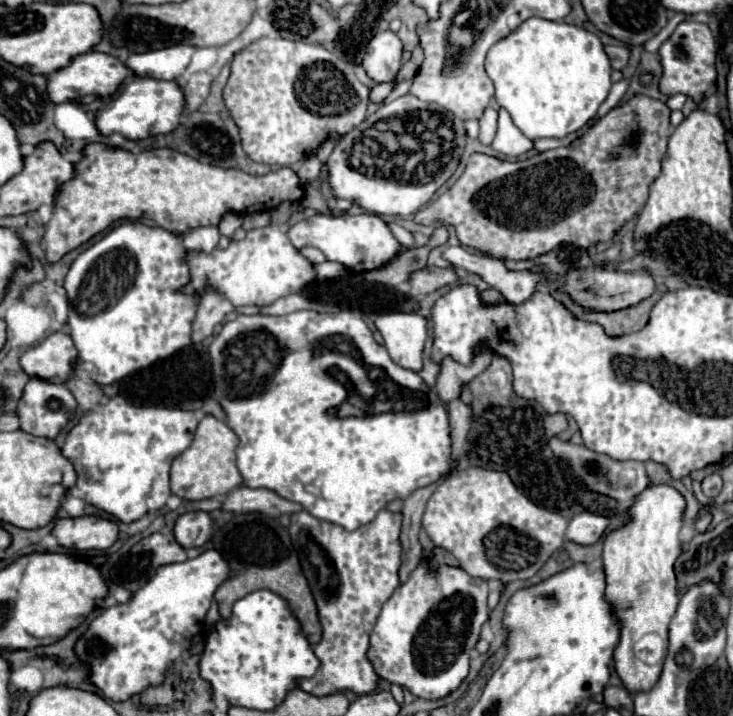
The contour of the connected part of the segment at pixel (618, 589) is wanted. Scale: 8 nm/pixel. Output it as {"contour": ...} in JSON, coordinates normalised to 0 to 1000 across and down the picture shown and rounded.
{"contour":[[[887,675],[857,711],[859,728],[832,742],[824,753],[821,781],[829,814],[827,834],[838,845],[843,867],[849,853],[849,884],[846,901],[838,912],[838,926],[851,959],[859,965],[887,962],[903,937],[906,909],[898,909],[895,923],[876,920],[868,915],[868,898],[887,884],[898,887],[906,895],[906,904],[911,898],[911,870],[928,839],[920,786],[933,772],[928,756],[933,714],[936,697],[917,677]]]}

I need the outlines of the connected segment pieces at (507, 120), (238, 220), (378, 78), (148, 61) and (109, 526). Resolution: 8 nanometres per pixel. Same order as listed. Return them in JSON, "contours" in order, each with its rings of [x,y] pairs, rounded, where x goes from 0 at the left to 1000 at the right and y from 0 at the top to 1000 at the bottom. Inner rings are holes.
{"contours":[[[[682,152],[682,158],[679,158],[679,186],[671,197],[671,205],[679,214],[707,219],[707,216],[726,208],[726,197],[718,194],[712,189],[712,183],[698,172],[698,163],[693,161],[693,155]]],[[[311,297],[311,300],[306,300],[306,306],[300,309],[297,320],[300,320],[303,328],[317,331],[317,328],[322,325],[322,320],[327,320],[327,314],[330,314],[330,303],[327,303],[325,297]]],[[[535,43],[513,46],[499,68],[494,94],[513,116],[529,116],[540,108],[548,91],[548,60]]],[[[237,63],[218,71],[202,71],[191,77],[177,77],[172,94],[180,96],[188,108],[207,108],[237,113],[256,94],[267,66],[262,63]]],[[[117,719],[98,725],[95,753],[93,753],[93,725],[79,725],[71,747],[76,750],[79,761],[87,767],[147,767],[161,750],[161,733],[150,725],[136,725],[131,719]]]]}

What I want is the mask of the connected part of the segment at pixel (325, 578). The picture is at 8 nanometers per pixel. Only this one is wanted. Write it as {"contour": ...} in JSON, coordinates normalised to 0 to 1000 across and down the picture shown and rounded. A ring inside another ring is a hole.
{"contour":[[[521,711],[513,725],[486,742],[472,742],[464,733],[437,728],[426,722],[420,714],[407,714],[396,719],[396,753],[407,772],[415,806],[420,809],[420,820],[431,837],[434,865],[439,873],[439,892],[428,901],[428,915],[437,920],[437,932],[428,946],[423,948],[407,948],[407,959],[423,971],[439,973],[453,971],[461,965],[480,965],[488,971],[502,971],[513,965],[516,959],[516,943],[508,932],[508,923],[502,920],[505,906],[505,884],[510,878],[510,870],[521,853],[521,845],[529,839],[535,825],[546,817],[543,795],[548,789],[546,772],[546,736],[548,736],[548,716],[535,716],[529,711]]]}

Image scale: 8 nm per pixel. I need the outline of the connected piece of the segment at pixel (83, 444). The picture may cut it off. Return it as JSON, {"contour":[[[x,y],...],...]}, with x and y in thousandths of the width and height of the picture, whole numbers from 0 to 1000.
{"contour":[[[166,552],[153,554],[139,568],[139,574],[115,577],[87,610],[82,633],[104,655],[104,677],[95,680],[90,691],[115,697],[117,703],[150,716],[166,730],[180,730],[205,714],[221,711],[226,697],[232,694],[232,647],[262,619],[267,594],[270,582],[265,574],[229,568],[188,568],[169,560]]]}

